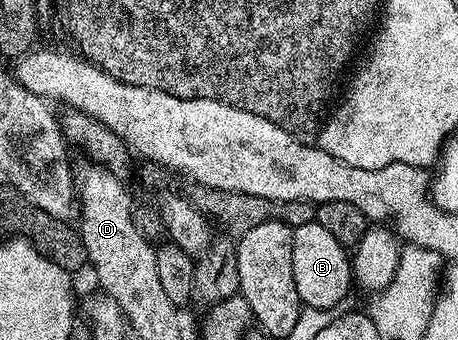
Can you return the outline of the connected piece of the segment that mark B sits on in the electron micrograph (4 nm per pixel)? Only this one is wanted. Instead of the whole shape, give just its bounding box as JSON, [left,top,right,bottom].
[293,223,353,309]

